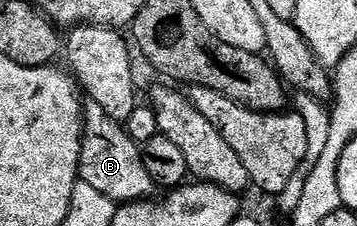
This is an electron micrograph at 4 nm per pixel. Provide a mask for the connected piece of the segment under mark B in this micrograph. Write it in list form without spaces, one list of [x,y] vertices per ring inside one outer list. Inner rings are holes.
[[[83,101],[84,106],[84,149],[80,155],[79,179],[94,186],[101,194],[106,194],[117,206],[144,202],[149,199],[158,185],[150,178],[141,145],[132,137],[131,131],[121,121],[112,120],[98,102]]]

